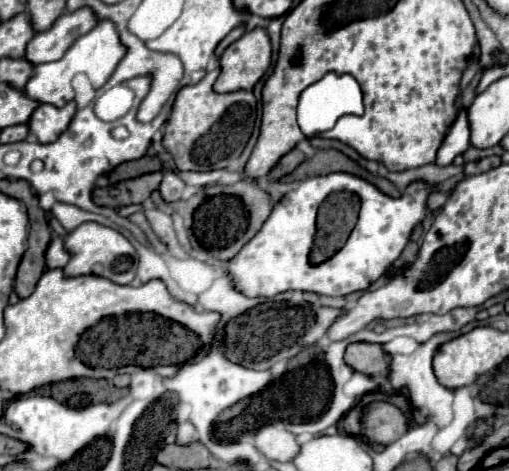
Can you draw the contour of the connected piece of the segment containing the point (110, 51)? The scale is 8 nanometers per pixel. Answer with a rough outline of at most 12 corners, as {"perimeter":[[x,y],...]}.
{"perimeter":[[101,20],[61,60],[37,64],[25,92],[63,108],[73,76],[95,88],[111,78],[127,48]]}

